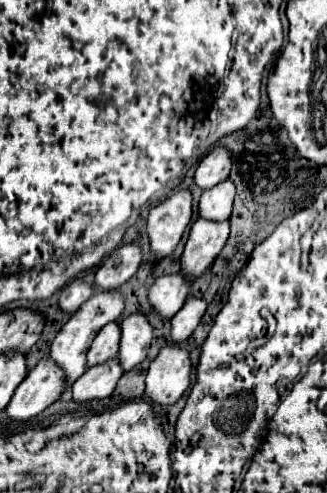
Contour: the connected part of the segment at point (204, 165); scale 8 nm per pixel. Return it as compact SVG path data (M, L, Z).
M216 148L212 152L208 152L202 162L196 168L194 174L194 182L202 188L214 188L216 184L220 184L222 180L228 178L230 172L230 152L226 148Z

